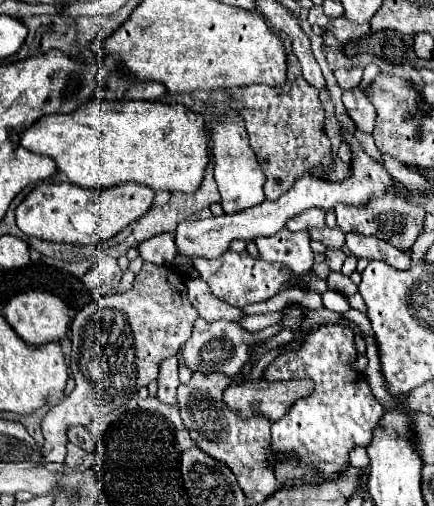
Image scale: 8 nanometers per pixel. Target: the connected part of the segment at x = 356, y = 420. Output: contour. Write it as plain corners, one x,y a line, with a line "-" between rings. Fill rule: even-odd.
321,326
317,332
309,334
299,350
281,352
273,364
263,372
263,380
301,380
311,378
315,390
299,398
285,416
271,424
271,450
281,454
283,460
275,462
277,478
285,480
305,480
305,484
315,484
319,472
329,476
333,472
343,472
349,468
349,452
355,446
369,446
373,430
385,414
383,406
373,396
367,378
353,368
357,360
355,334
347,326

